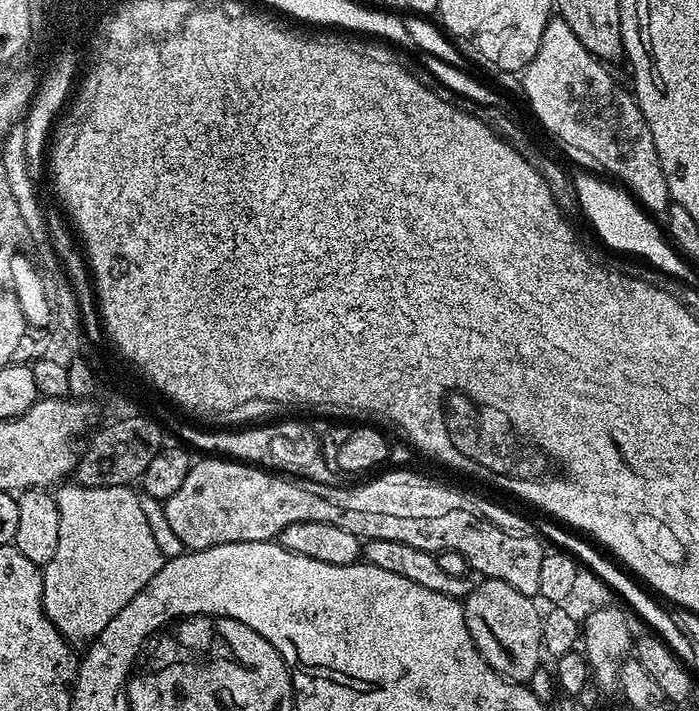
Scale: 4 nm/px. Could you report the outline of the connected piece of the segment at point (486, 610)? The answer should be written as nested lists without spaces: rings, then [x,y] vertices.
[[[484,578],[479,583],[473,587],[472,593],[462,600],[470,638],[475,642],[482,658],[486,658],[486,662],[498,675],[513,682],[528,682],[531,675],[542,666],[540,656],[542,657],[543,622],[541,610],[539,612],[536,609],[537,601],[522,594],[522,590],[514,590],[510,582]]]

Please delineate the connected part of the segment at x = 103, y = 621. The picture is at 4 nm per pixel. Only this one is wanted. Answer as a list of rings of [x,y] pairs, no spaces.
[[[68,483],[59,489],[61,492],[55,493],[58,502],[58,551],[42,568],[44,612],[69,644],[87,646],[98,634],[102,634],[102,630],[106,630],[114,614],[118,614],[118,610],[122,610],[122,606],[126,606],[126,602],[130,602],[134,594],[138,594],[138,590],[142,590],[146,582],[158,574],[166,556],[160,553],[156,532],[140,505],[141,497],[136,497],[131,487],[83,488],[81,484]]]

